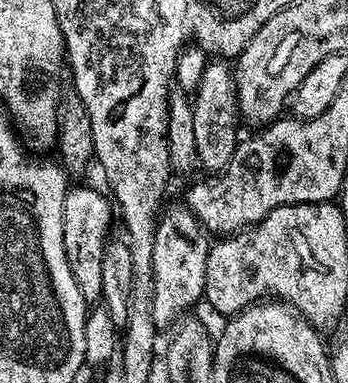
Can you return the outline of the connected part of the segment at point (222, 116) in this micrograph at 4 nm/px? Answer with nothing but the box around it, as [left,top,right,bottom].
[192,59,241,175]

